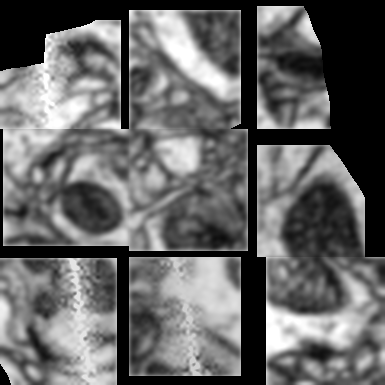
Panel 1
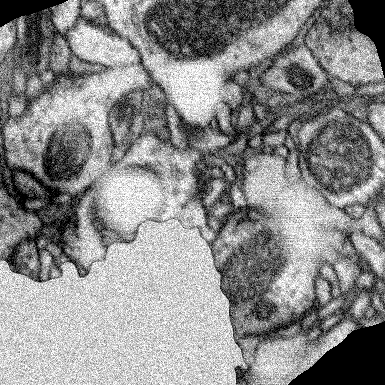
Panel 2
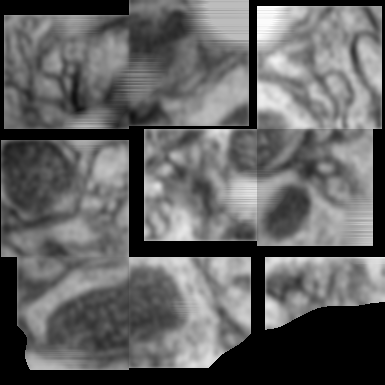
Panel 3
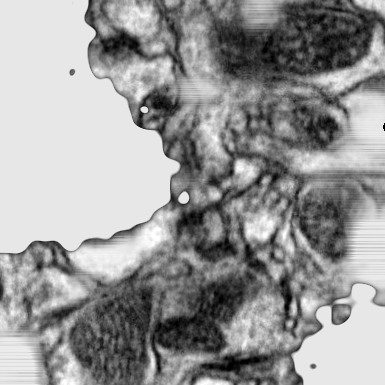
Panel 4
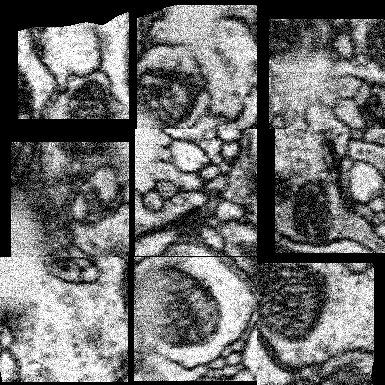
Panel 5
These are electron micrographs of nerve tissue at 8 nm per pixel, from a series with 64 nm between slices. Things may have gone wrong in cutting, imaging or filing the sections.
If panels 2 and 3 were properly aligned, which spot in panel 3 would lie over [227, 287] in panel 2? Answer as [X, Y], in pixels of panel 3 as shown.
[161, 53]

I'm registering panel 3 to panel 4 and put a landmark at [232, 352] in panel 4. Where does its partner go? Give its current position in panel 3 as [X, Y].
[122, 33]

